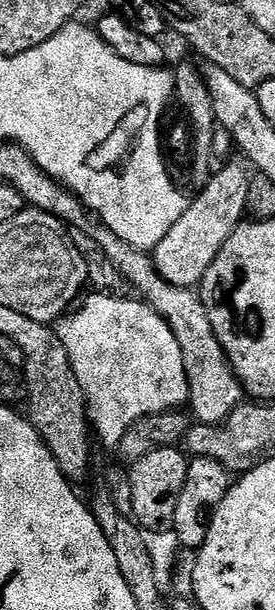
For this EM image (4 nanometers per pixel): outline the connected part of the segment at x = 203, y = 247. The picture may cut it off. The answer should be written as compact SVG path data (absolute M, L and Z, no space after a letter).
M224 163L211 180L198 189L199 197L188 203L183 217L153 249L155 269L165 282L190 289L202 284L204 274L209 266L213 266L217 254L221 254L225 242L229 242L233 230L244 223L249 172L246 167L243 169L241 165L233 163Z

